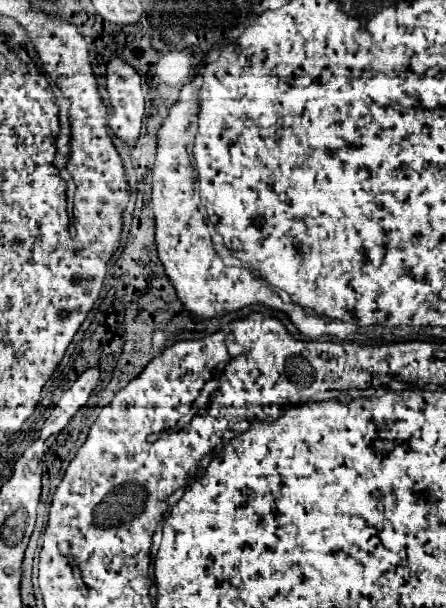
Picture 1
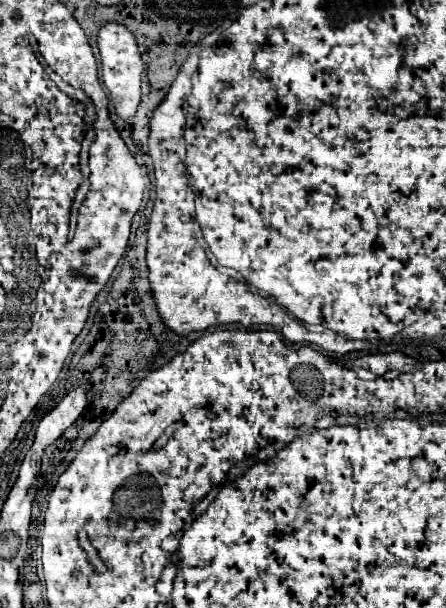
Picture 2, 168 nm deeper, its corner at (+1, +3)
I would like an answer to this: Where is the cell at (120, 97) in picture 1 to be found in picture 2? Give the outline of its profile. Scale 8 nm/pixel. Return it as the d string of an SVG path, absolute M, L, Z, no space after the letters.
M108 23L98 33L98 49L100 49L100 59L102 59L102 79L114 101L116 115L124 121L130 121L136 115L136 109L140 105L140 89L142 89L140 77L144 69L140 53L138 53L136 37L126 27Z

